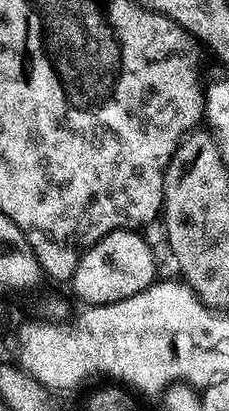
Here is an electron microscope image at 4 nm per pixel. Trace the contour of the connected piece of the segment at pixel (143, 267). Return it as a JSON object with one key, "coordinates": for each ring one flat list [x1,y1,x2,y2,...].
{"coordinates":[[133,229,112,231,84,251,71,280,82,304,94,307,123,301,123,297,131,297,155,282,158,278,155,259,148,241,141,235,144,234]]}

